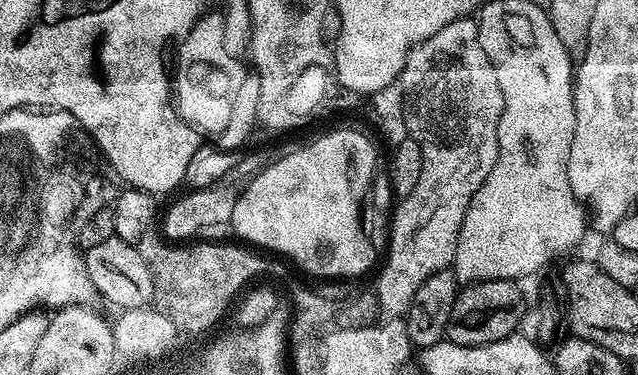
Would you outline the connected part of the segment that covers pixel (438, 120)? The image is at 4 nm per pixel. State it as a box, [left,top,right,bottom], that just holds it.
[374,16,504,320]

